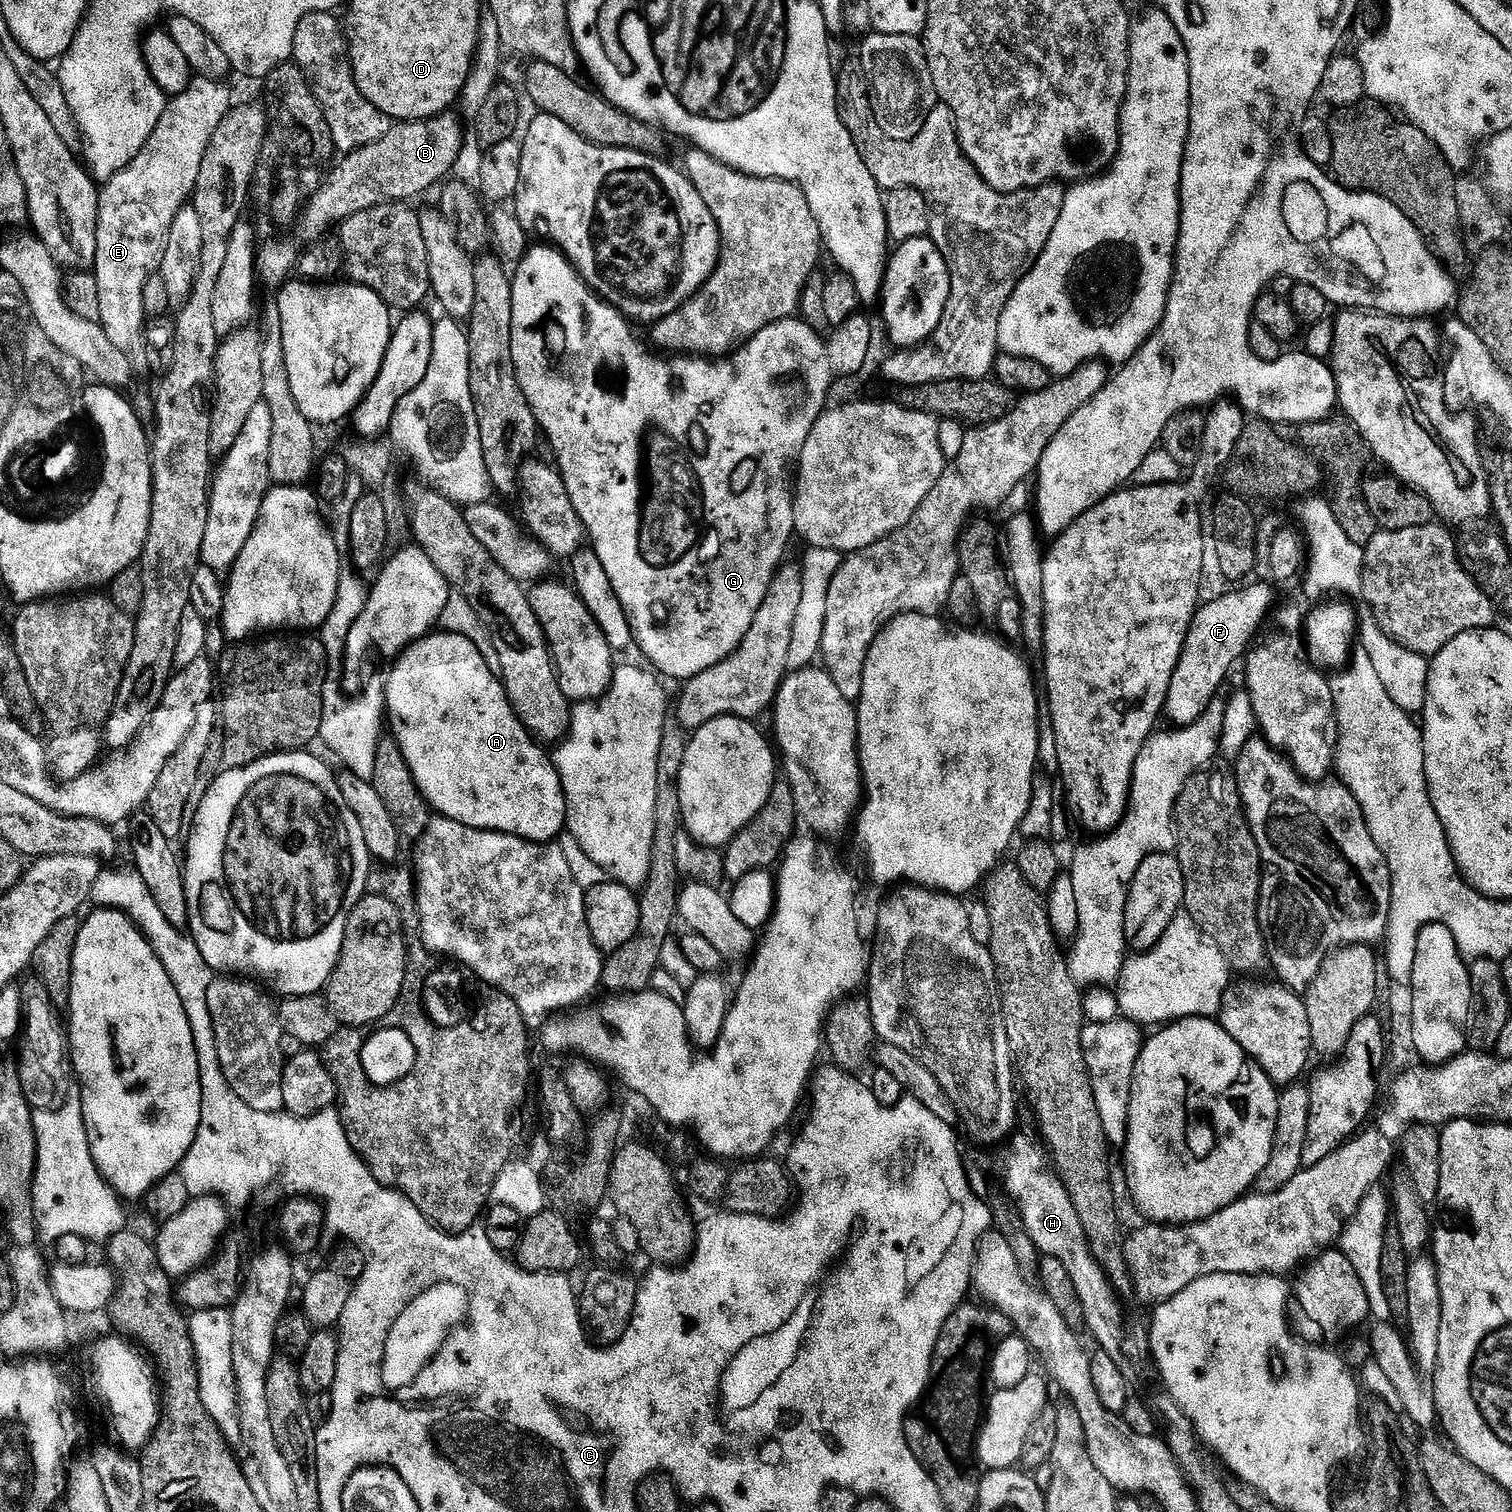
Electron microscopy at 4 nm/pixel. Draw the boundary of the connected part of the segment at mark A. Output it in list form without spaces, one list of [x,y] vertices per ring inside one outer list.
[[[513,713],[511,716],[428,716],[428,744],[404,744],[400,752],[408,752],[406,760],[412,760],[408,767],[412,772],[416,789],[429,805],[436,807],[439,815],[450,818],[454,822],[462,822],[471,828],[484,828],[488,832],[505,832],[511,836],[520,836],[523,840],[532,840],[535,844],[547,844],[557,839],[559,832],[566,828],[566,813],[564,791],[560,785],[560,775],[556,773],[555,763],[544,757],[545,749],[529,736],[528,732],[520,725],[520,720]]]

